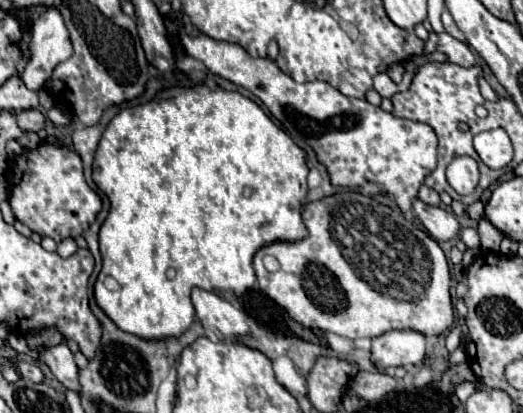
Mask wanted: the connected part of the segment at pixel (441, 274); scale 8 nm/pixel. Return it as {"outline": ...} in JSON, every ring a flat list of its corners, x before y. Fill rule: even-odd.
{"outline":[[345,191,345,193,333,193,321,201,313,201,313,203,305,203,301,209,301,217,303,223,309,231,309,235,305,239,299,241,273,241,265,247,261,247,255,257,253,257,253,267,255,267,255,275,259,281,261,291,271,297,277,305,281,305,289,317,293,317,295,321,299,321,305,327,311,329,321,329,321,331,333,331,341,337,347,339,357,339,357,337,377,337,389,329,415,329,427,337,431,335,441,335,445,329,451,327,453,323,453,305,451,305,451,297,449,297,449,287,451,287,451,275,449,275,449,265,445,259,445,253,441,251,441,247,437,245,437,241,433,241,421,227,417,227,413,221,407,221,405,215,401,215,399,209,391,209,387,205,379,205,375,199,361,195,357,191],[265,255,273,255,279,261,279,271,269,273,263,267,263,257]]}

